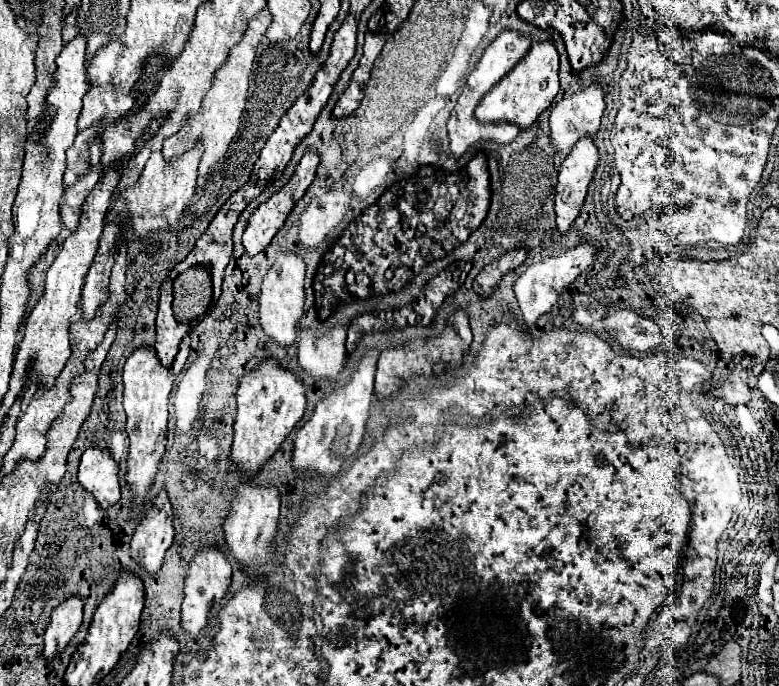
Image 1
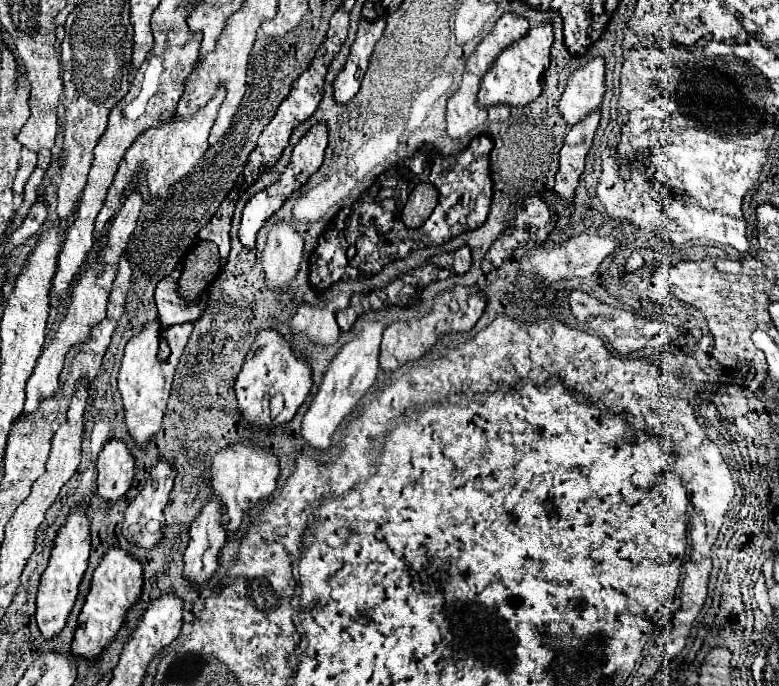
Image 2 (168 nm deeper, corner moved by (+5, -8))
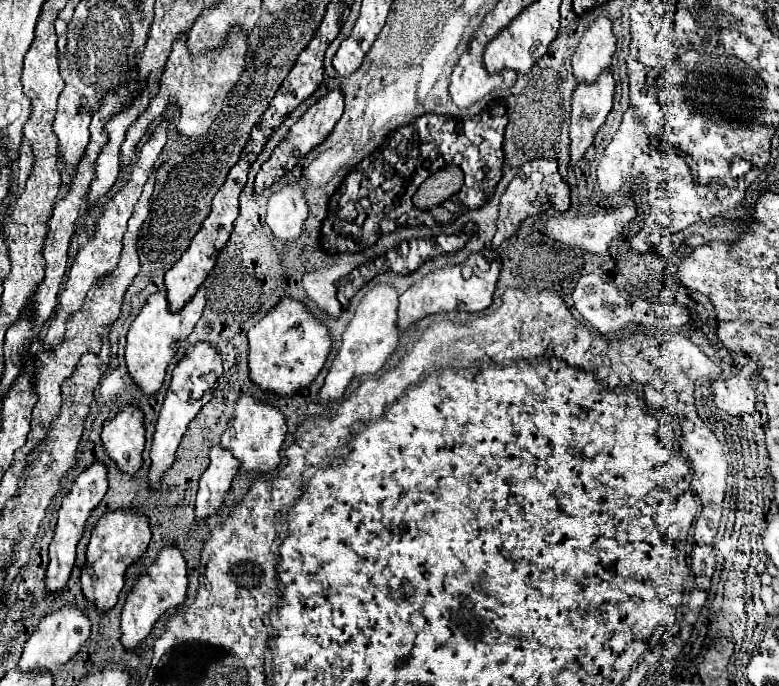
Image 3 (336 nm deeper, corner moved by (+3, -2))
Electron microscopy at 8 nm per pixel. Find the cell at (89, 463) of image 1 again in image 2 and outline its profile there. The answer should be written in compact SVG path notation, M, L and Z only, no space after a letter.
M112 437L98 455L98 495L110 501L120 499L132 485L136 459L122 439Z

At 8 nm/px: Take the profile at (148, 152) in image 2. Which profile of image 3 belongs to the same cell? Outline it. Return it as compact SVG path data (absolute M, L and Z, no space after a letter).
M232 35L232 39L228 39L228 43L220 51L206 51L204 55L192 55L184 47L184 39L186 37L180 37L172 47L170 59L166 63L166 69L160 81L158 95L152 99L148 111L144 111L126 133L126 141L122 143L122 151L120 151L122 167L128 165L128 157L134 157L134 147L138 145L138 141L142 141L150 125L158 117L162 117L170 107L174 107L180 113L180 119L176 125L178 133L182 133L188 139L200 139L204 133L208 133L212 121L222 109L224 97L230 95L232 87L240 79L240 73L244 71L244 55L246 55L244 35Z

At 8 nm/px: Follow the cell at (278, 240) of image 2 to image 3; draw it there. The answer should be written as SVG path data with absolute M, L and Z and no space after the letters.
M298 183L284 185L280 191L270 195L266 223L274 237L282 243L294 243L302 235L306 217L308 205L304 199L304 189L300 189Z

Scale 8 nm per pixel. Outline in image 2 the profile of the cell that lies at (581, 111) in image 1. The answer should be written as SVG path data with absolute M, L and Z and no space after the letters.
M600 57L590 59L586 65L574 71L574 83L566 83L566 91L560 99L560 113L568 125L582 121L590 111L602 105L606 93L604 85L606 63L600 63Z

